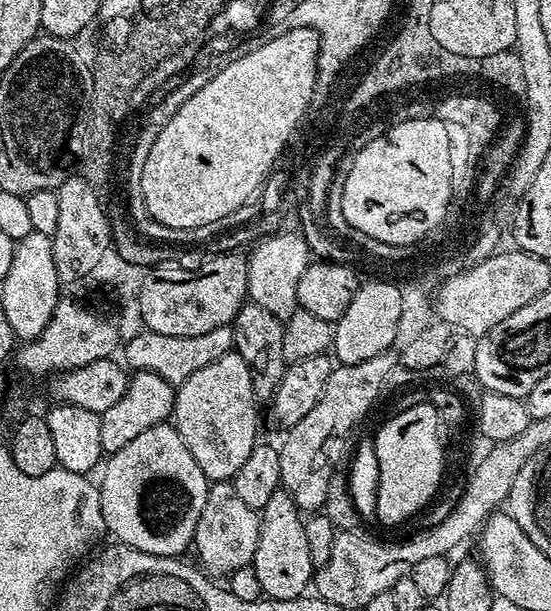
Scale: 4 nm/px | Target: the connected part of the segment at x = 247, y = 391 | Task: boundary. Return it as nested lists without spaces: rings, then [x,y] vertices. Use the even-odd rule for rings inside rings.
[[[230,351],[218,362],[210,362],[210,366],[202,366],[198,374],[190,374],[184,384],[176,388],[176,406],[174,409],[174,427],[176,433],[186,442],[186,450],[194,454],[194,462],[198,462],[198,470],[209,482],[228,482],[238,474],[238,469],[246,463],[250,450],[258,443],[256,436],[256,407],[258,401],[252,383],[250,370],[246,370],[246,362],[236,351]]]

